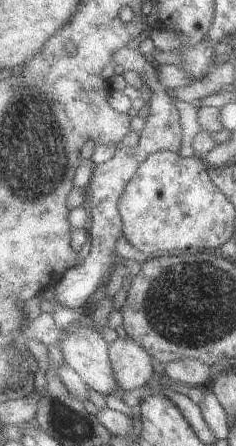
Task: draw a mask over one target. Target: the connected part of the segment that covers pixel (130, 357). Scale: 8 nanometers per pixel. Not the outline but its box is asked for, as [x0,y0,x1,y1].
[107,338,153,392]

